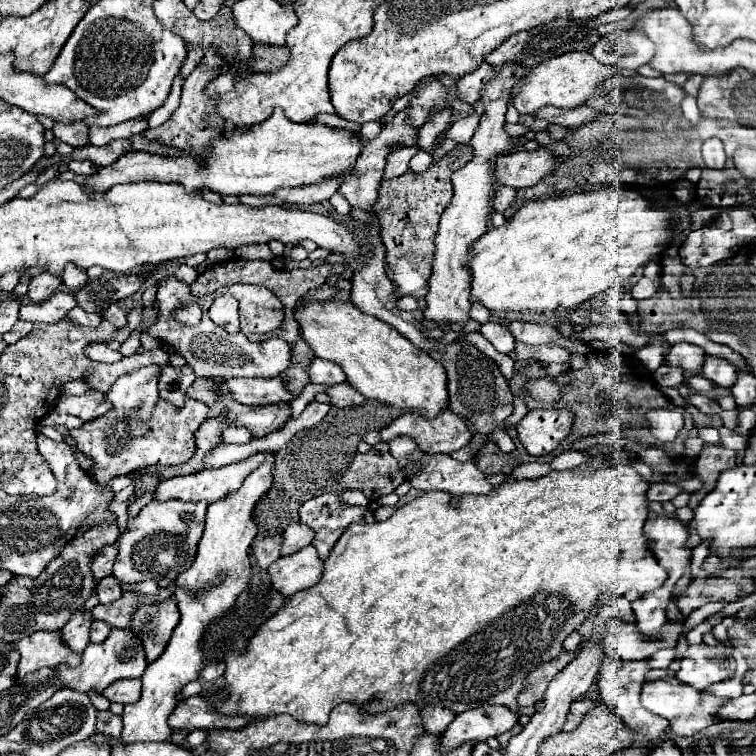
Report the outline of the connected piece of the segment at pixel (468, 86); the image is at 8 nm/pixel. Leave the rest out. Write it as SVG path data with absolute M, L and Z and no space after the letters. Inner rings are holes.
M482 62L474 72L458 78L458 98L466 104L474 104L480 98L482 86L496 76L496 68Z

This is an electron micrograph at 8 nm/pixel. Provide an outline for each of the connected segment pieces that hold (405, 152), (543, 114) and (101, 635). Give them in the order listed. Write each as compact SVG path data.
M404 146L390 152L384 168L384 178L396 178L408 172L408 160L418 152L418 146Z
M546 106L540 108L538 112L534 112L534 118L542 118L546 122L554 122L560 124L564 128L576 128L582 126L584 122L594 118L594 110L588 106L580 106L580 108L556 108L556 106Z
M94 620L92 628L90 628L90 642L102 642L106 640L106 636L110 634L110 624L102 622L102 620Z

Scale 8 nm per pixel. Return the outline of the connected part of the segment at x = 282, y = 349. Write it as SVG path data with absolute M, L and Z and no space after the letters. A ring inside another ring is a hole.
M174 276L160 280L158 298L156 298L160 316L158 316L156 324L148 328L148 332L158 336L162 342L174 346L178 352L182 352L186 362L196 370L196 376L214 376L214 378L226 378L226 380L228 378L276 378L276 376L280 376L290 366L292 346L280 338L270 338L266 342L250 342L242 336L242 332L228 334L226 330L216 326L208 316L208 308L214 302L214 298L216 298L216 294L204 296L204 298L192 296L190 286L176 280ZM190 302L198 302L202 308L200 330L192 328L192 326L184 326L182 322L174 320L174 310L188 306Z

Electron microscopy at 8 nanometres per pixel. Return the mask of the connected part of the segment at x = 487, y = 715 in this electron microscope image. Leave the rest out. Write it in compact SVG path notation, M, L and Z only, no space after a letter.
M482 706L482 708L474 708L474 710L466 710L462 714L458 714L452 724L446 728L446 732L442 734L442 752L448 752L464 742L484 742L490 736L498 736L506 730L510 730L514 724L518 722L518 714L512 712L510 708L502 708L502 706Z

